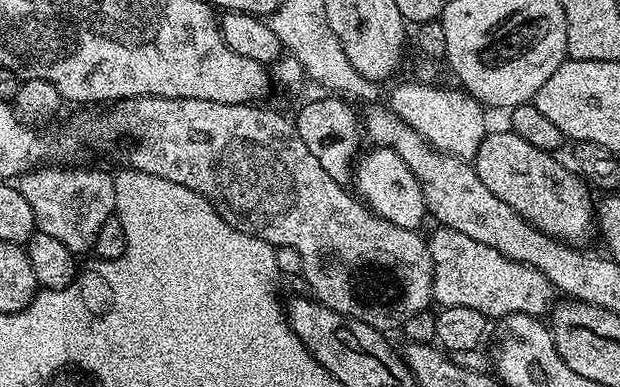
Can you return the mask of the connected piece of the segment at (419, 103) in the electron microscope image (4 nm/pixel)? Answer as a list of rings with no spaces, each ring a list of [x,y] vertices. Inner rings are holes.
[[[402,83],[391,93],[388,106],[405,123],[412,125],[435,151],[457,155],[467,161],[473,160],[488,134],[483,104],[458,89],[449,91],[446,87],[432,87],[428,83]]]

